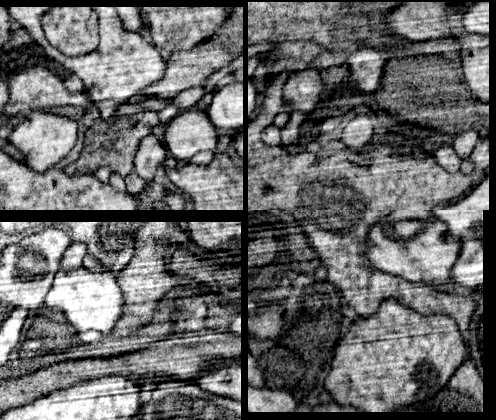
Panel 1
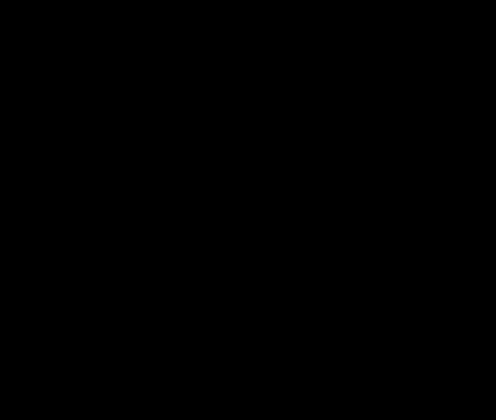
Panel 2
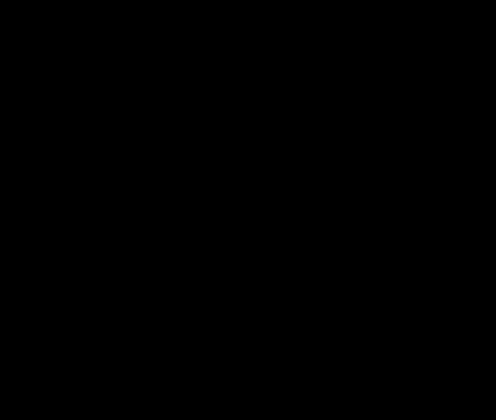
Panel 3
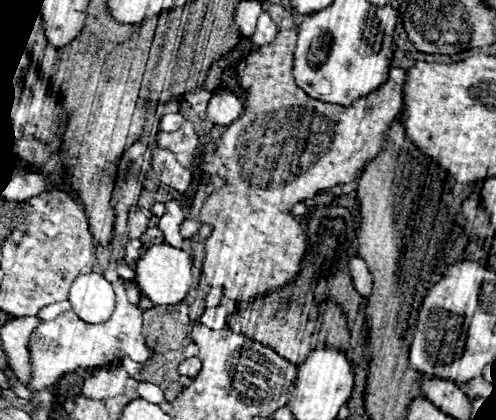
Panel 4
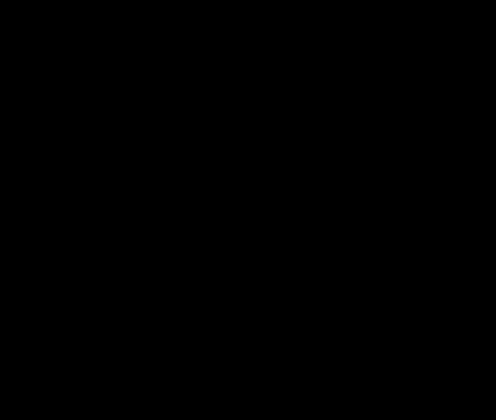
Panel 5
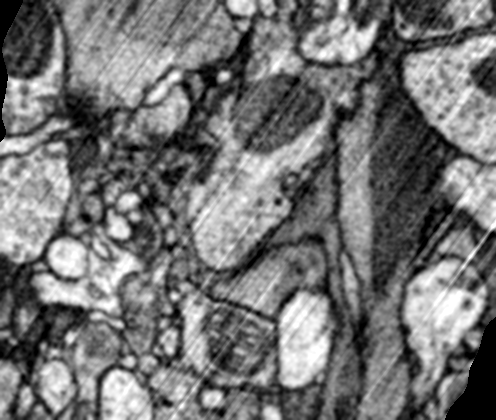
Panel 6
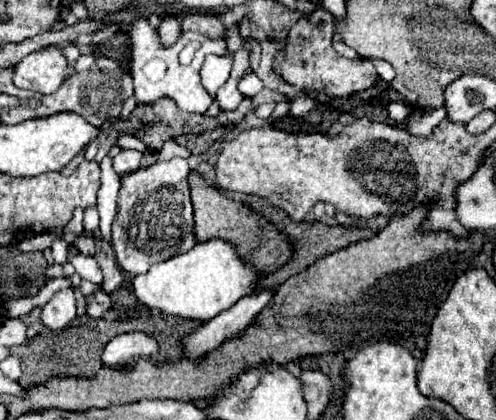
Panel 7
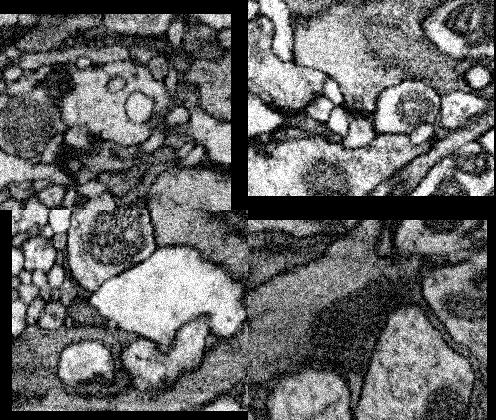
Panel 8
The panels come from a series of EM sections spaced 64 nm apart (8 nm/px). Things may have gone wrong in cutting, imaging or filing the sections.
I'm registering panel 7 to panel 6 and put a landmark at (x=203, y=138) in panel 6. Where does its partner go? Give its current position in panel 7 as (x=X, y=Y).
(x=329, y=110)

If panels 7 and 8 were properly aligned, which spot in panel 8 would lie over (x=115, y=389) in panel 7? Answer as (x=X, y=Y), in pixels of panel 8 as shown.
(x=69, y=399)

